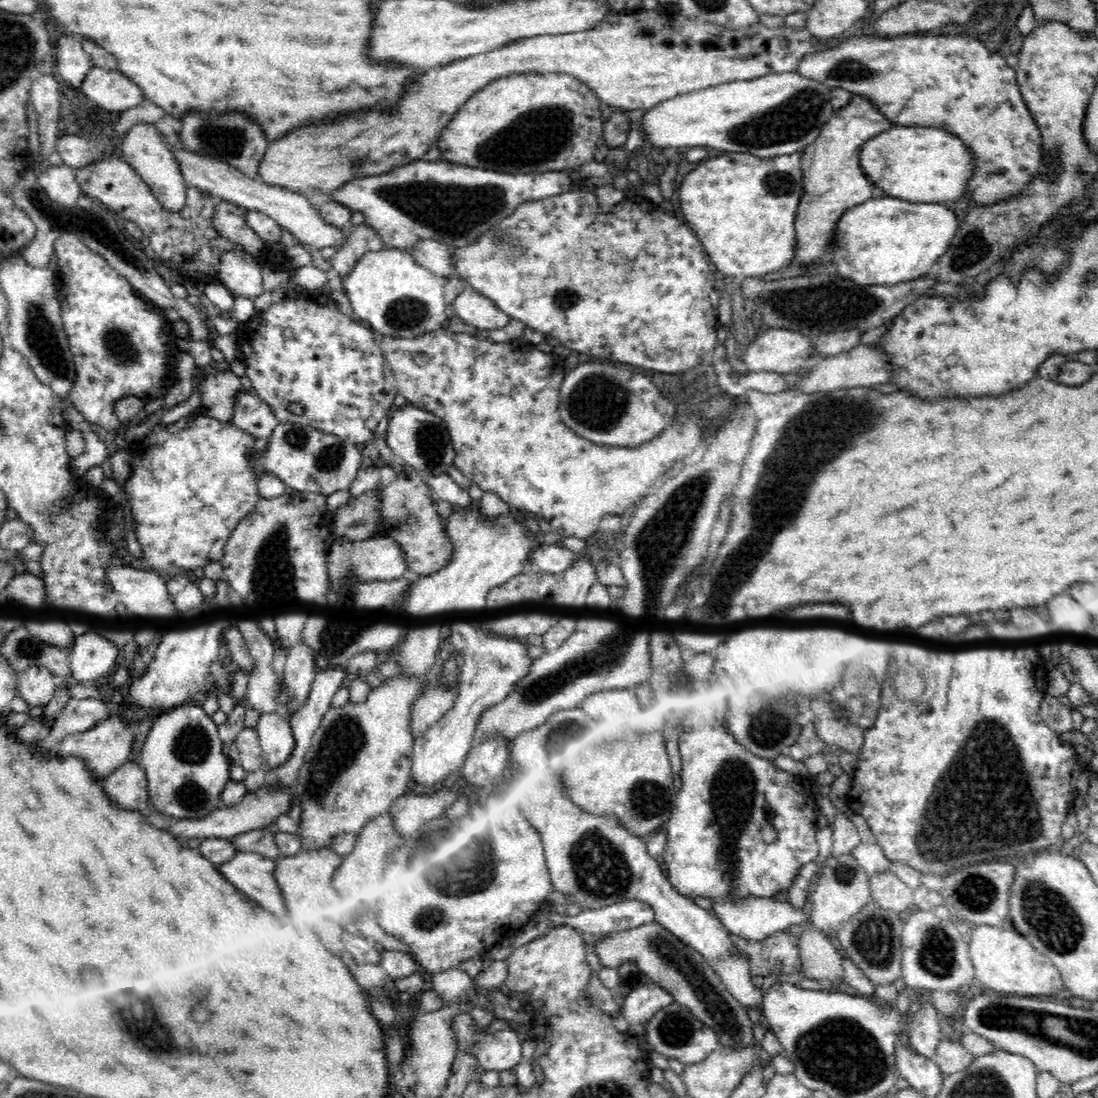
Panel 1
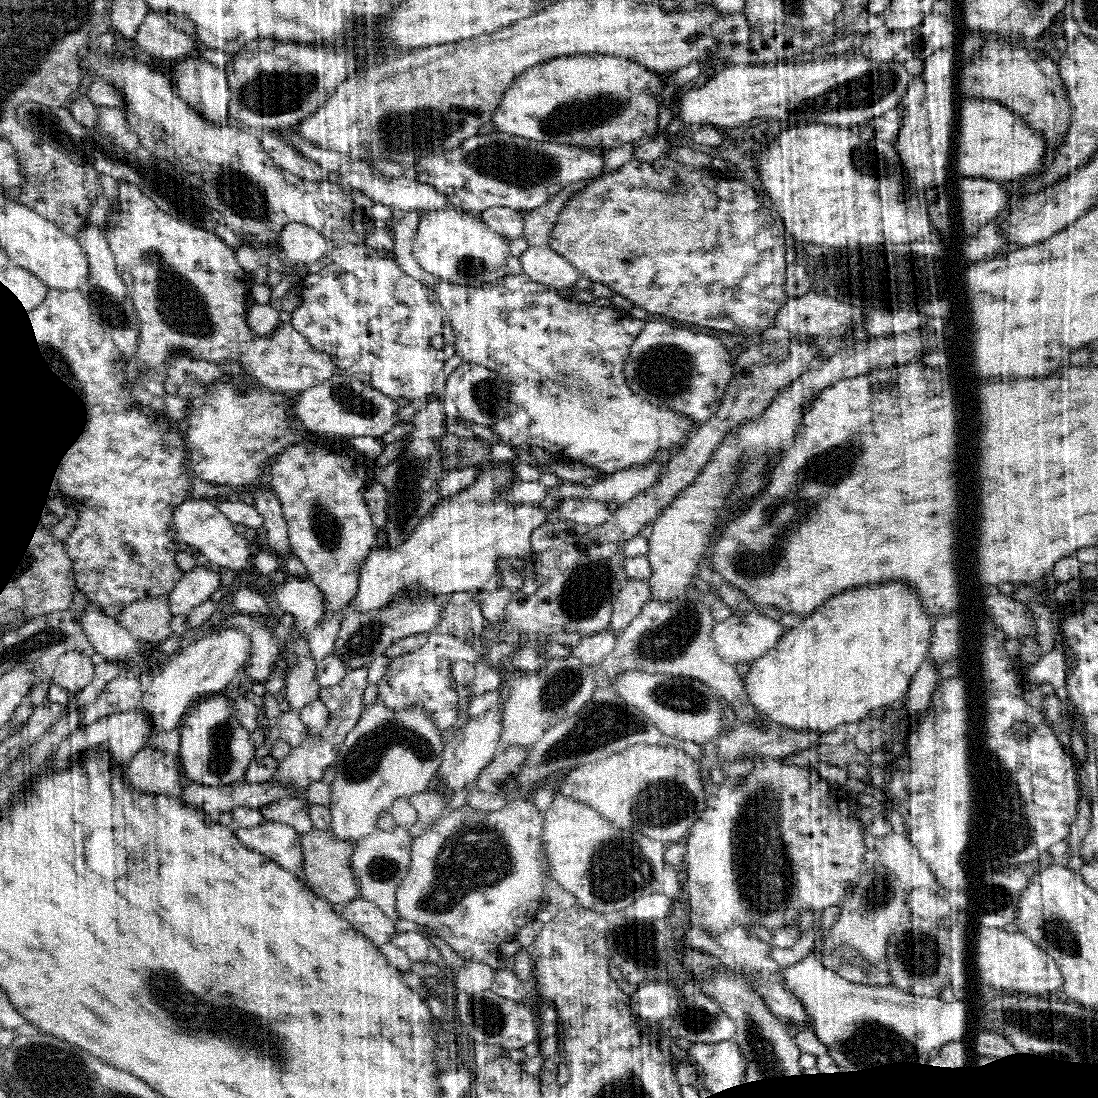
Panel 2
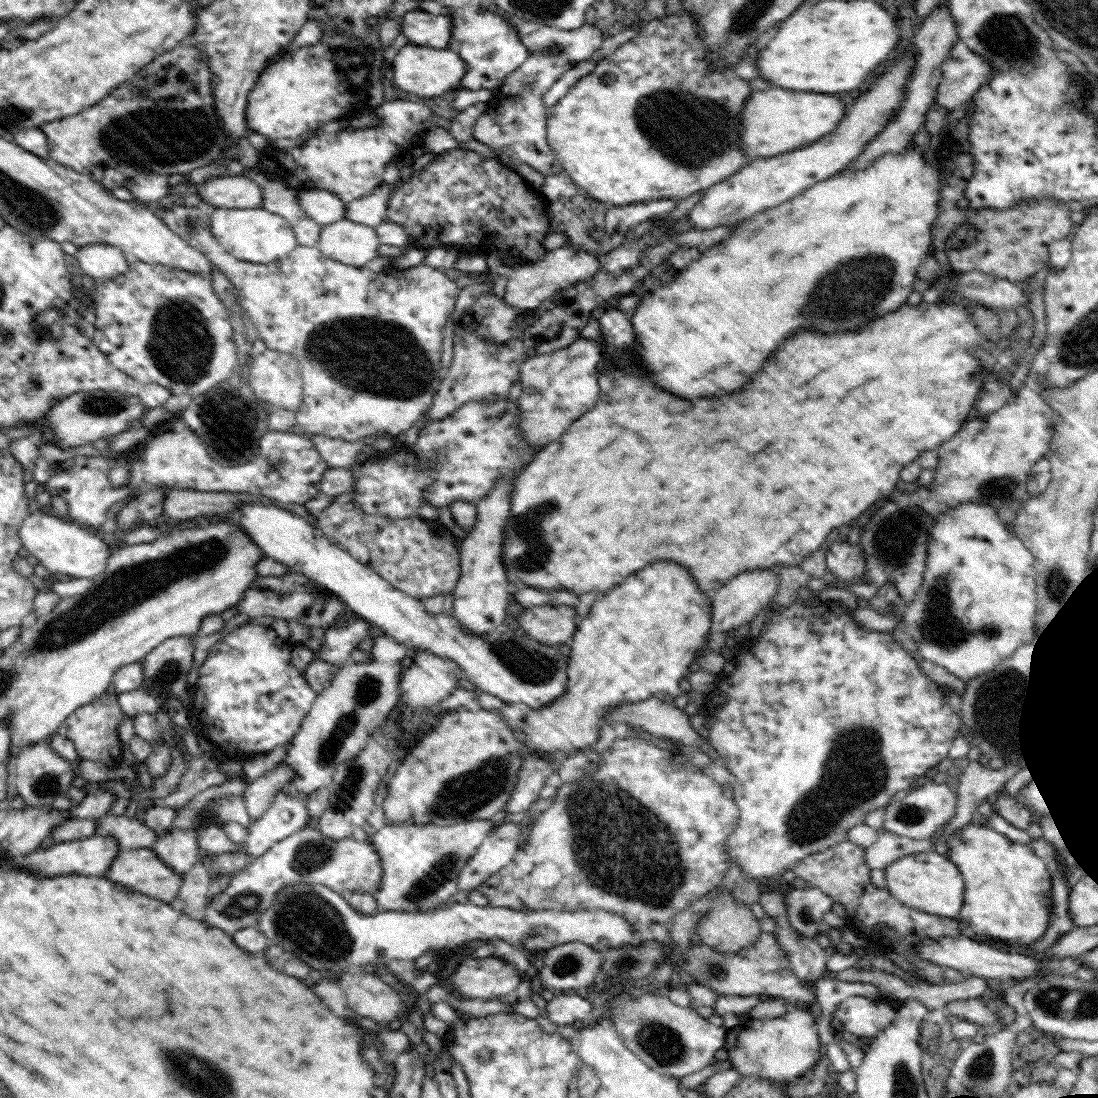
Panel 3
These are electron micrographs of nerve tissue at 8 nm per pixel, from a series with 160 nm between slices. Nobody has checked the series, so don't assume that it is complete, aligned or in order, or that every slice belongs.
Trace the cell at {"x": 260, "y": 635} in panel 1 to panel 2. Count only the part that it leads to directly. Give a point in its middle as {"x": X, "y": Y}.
{"x": 301, "y": 689}

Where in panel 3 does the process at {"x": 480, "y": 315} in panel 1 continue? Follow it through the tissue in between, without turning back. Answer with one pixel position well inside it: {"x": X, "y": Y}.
{"x": 349, "y": 241}

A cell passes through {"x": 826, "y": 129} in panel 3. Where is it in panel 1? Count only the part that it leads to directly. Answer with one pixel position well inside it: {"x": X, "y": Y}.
{"x": 885, "y": 241}

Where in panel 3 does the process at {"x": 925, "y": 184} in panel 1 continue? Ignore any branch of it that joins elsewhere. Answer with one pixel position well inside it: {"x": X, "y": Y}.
{"x": 827, "y": 46}

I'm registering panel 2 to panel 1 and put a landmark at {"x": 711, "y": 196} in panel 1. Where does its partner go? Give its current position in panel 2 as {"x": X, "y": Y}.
{"x": 783, "y": 169}

